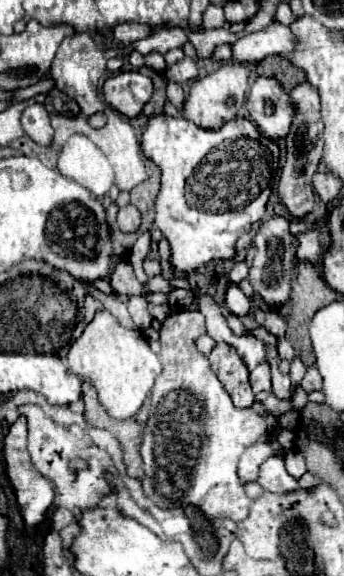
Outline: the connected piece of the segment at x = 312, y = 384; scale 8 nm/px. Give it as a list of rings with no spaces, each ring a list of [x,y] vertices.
[[[312,365],[312,367],[306,369],[306,375],[304,375],[304,379],[302,379],[302,389],[304,389],[306,393],[312,393],[312,391],[318,391],[320,387],[322,387],[322,375],[320,375],[320,371]]]

